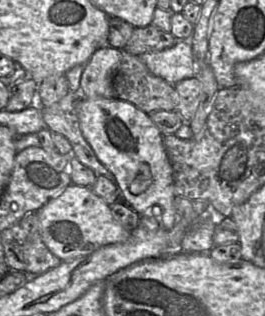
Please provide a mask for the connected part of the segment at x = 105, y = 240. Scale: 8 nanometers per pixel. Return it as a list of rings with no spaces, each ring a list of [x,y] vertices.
[[[75,184],[68,185],[61,194],[50,199],[37,211],[39,221],[39,233],[44,244],[61,261],[69,261],[80,256],[86,256],[96,249],[114,243],[125,242],[130,232],[118,223],[103,199],[97,196],[89,187],[82,187]]]

